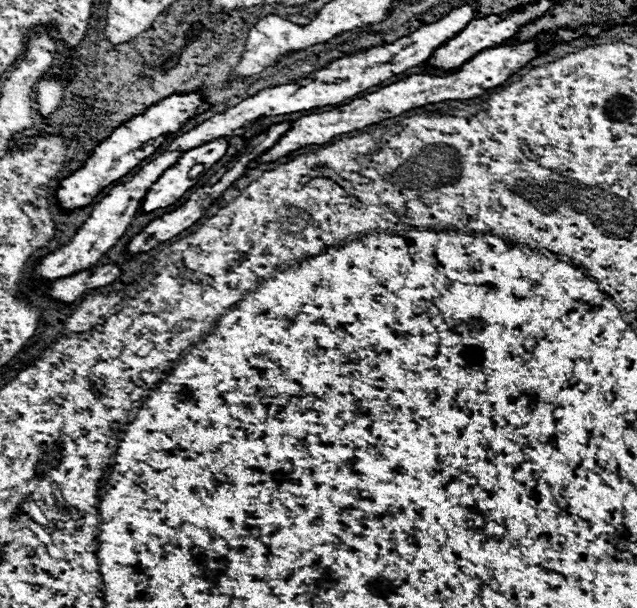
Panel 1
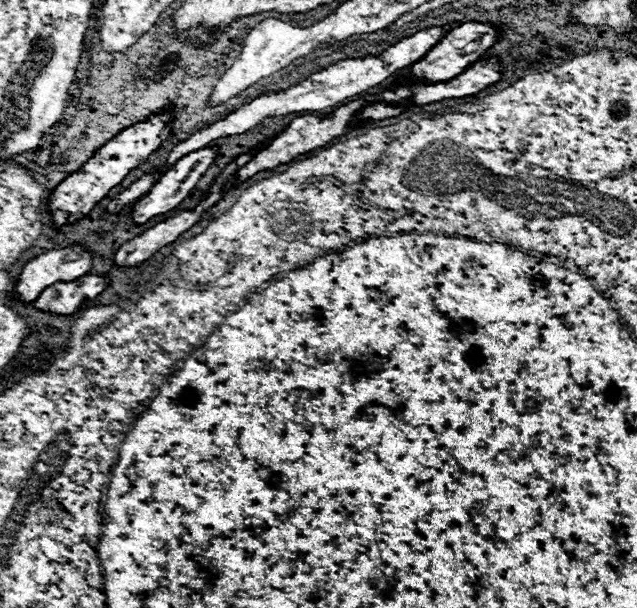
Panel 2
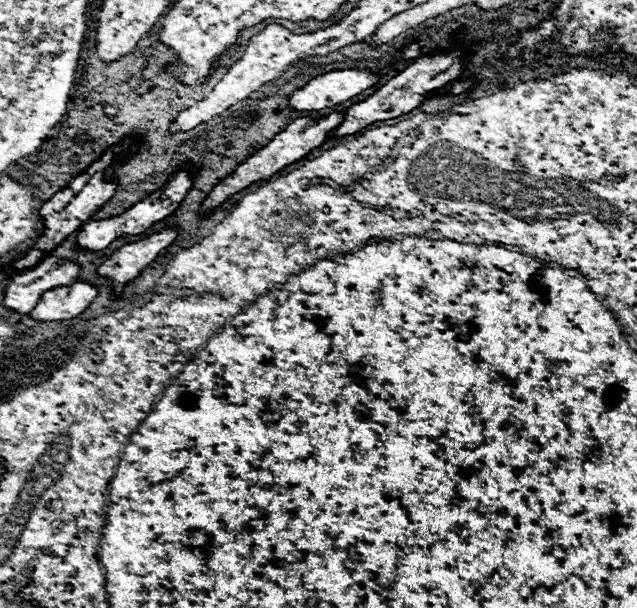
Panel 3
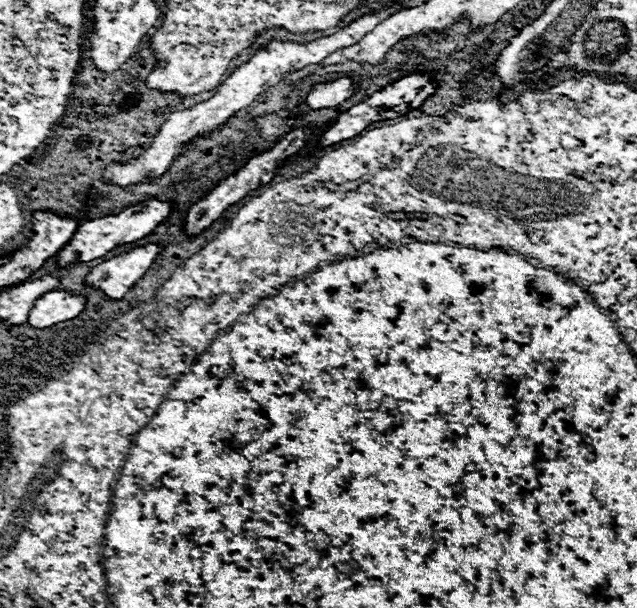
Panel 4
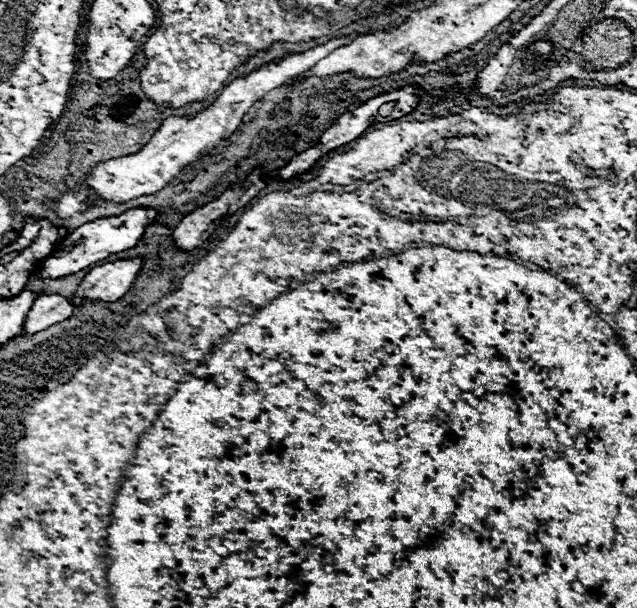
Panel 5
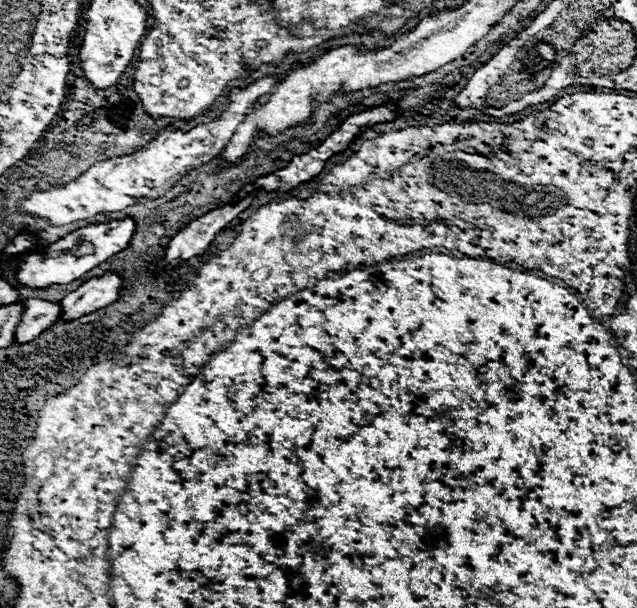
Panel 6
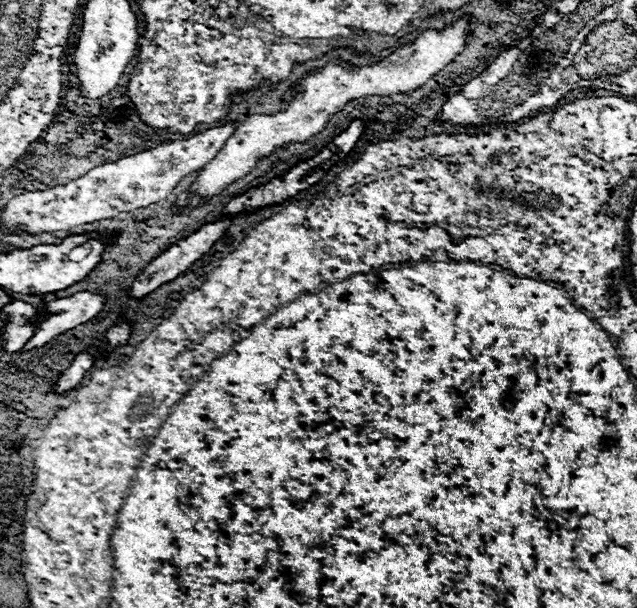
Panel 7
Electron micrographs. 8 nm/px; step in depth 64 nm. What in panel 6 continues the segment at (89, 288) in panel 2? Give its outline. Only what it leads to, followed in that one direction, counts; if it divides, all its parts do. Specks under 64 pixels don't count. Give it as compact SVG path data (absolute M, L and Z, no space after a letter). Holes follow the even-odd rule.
M30 298L26 300L24 318L20 320L20 326L16 328L16 344L30 342L44 330L48 330L54 322L58 322L62 316L60 302Z

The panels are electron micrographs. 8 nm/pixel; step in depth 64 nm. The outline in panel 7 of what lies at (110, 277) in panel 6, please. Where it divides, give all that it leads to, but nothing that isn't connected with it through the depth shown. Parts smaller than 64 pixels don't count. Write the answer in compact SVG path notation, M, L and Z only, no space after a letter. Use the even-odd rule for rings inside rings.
M88 290L48 302L48 306L44 306L44 310L48 310L48 318L40 318L40 330L36 330L32 342L28 342L24 350L42 346L44 342L50 342L56 334L62 334L72 326L92 320L104 310L104 304L106 304L104 294L92 294Z

